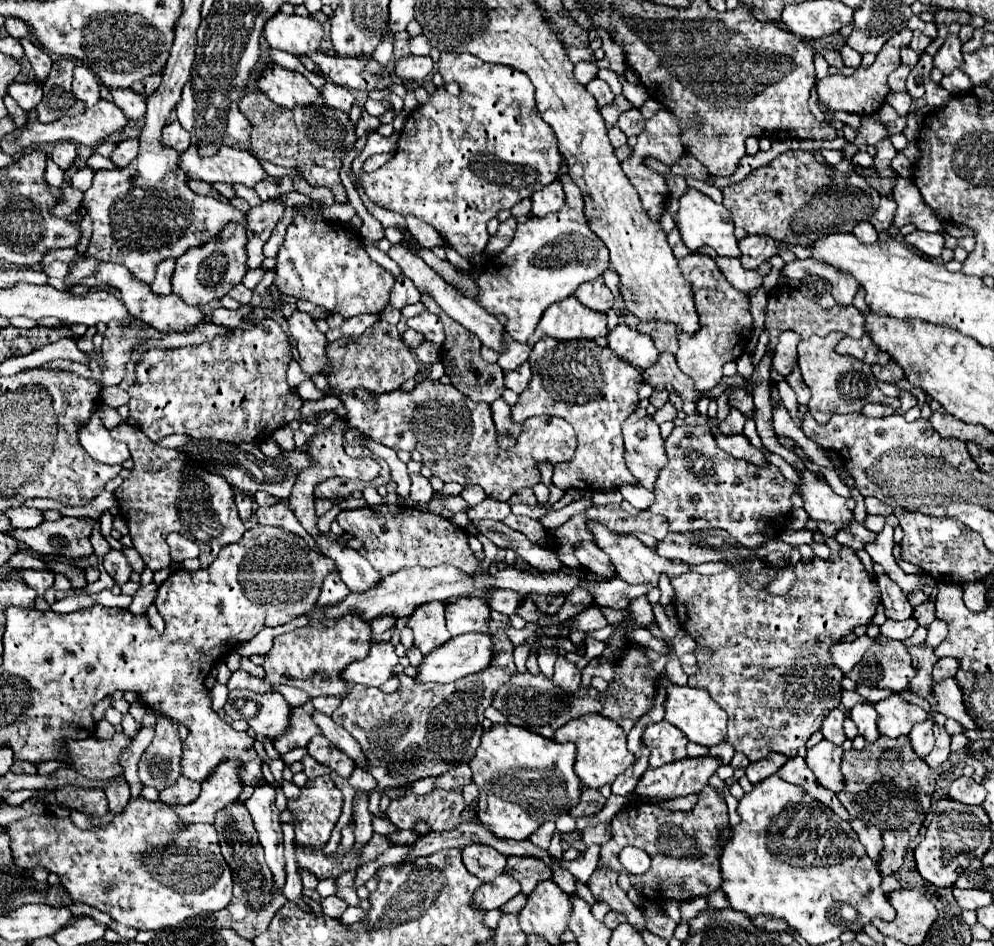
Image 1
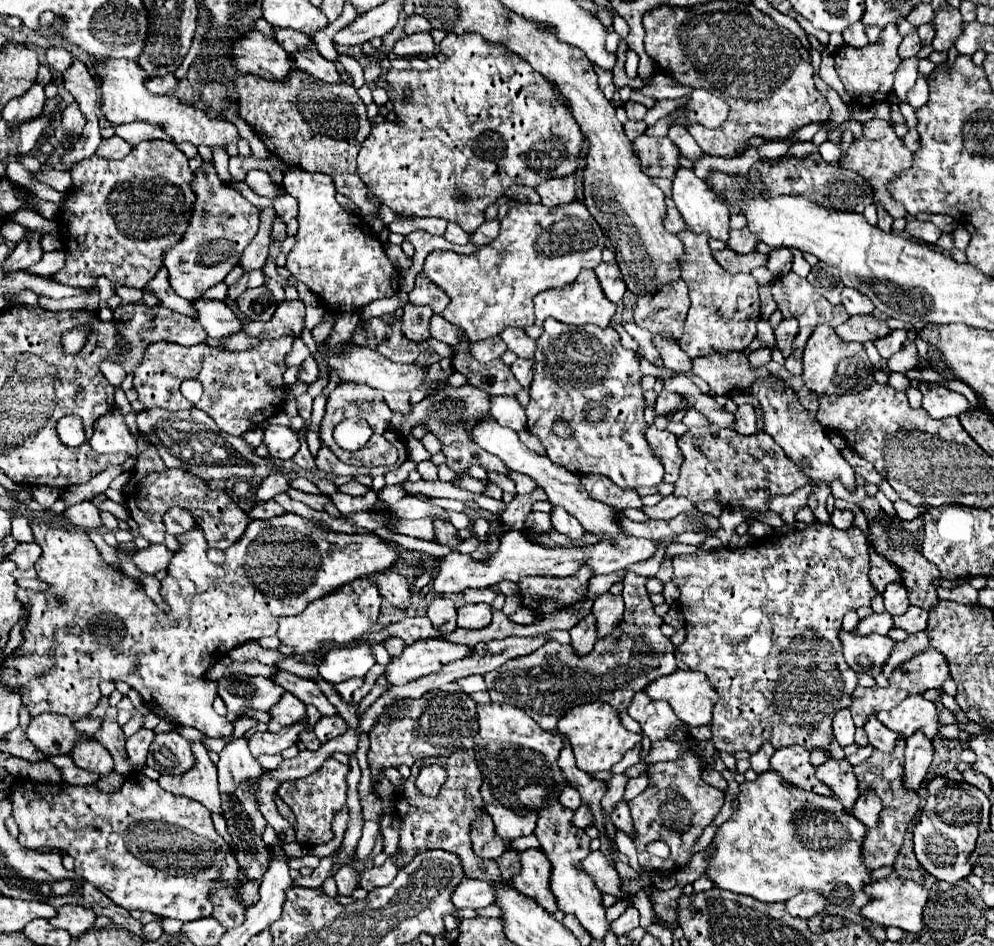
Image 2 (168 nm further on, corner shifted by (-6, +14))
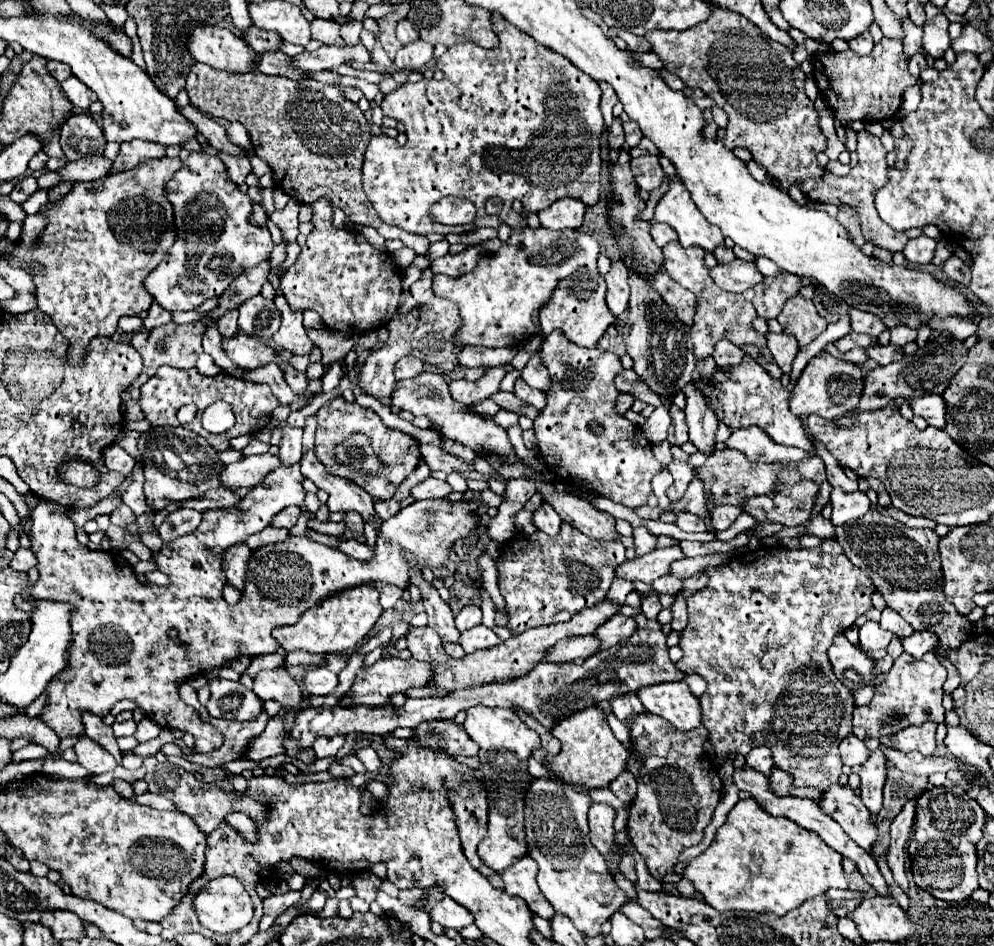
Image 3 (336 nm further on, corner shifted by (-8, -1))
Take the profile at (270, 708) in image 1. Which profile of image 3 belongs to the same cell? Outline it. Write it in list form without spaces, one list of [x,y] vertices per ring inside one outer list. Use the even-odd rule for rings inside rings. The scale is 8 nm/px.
[[[211,680],[211,698],[205,704],[213,718],[225,718],[235,722],[253,720],[259,714],[261,700],[253,690],[247,690],[241,682],[231,680]]]

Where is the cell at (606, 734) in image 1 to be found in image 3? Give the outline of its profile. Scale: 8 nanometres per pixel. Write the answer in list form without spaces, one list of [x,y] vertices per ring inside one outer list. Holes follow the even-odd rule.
[[[591,706],[585,708],[583,712],[575,712],[559,720],[559,724],[551,728],[551,734],[561,742],[561,752],[555,756],[547,756],[547,766],[563,782],[583,784],[587,788],[603,788],[609,786],[611,780],[619,776],[619,772],[623,772],[627,748],[613,736],[601,708]]]

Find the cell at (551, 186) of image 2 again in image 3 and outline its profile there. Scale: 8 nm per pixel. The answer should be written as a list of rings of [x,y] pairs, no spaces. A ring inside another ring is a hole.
[[[559,200],[559,204],[553,204],[551,208],[545,208],[539,212],[539,220],[543,228],[549,230],[577,230],[583,224],[583,214],[585,214],[585,204],[579,200]]]

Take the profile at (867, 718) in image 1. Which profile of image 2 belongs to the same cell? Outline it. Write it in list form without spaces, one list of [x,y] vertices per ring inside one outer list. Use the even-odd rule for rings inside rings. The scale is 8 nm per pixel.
[[[869,715],[867,723],[865,723],[865,731],[867,731],[867,737],[869,737],[869,743],[879,749],[879,751],[889,751],[893,749],[895,741],[897,741],[897,733],[891,731],[889,727],[881,725],[881,721],[875,717],[875,715]]]

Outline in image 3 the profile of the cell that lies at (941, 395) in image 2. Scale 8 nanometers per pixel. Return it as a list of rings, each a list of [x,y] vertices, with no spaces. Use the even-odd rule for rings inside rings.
[[[921,396],[921,398],[911,398],[907,400],[911,410],[917,416],[923,416],[931,426],[943,428],[945,424],[945,404],[941,396]]]

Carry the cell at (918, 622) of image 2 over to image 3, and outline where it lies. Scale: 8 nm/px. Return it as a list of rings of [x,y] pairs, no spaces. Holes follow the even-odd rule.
[[[915,632],[909,638],[903,638],[903,648],[907,654],[911,654],[913,658],[921,658],[927,652],[933,652],[939,644],[937,636],[933,632]]]

